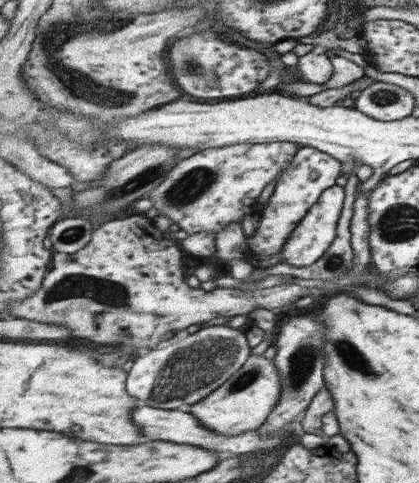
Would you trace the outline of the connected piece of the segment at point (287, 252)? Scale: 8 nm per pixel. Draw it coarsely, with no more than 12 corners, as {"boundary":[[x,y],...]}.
{"boundary":[[334,185],[282,249],[297,267],[319,261],[337,237],[345,187]]}

